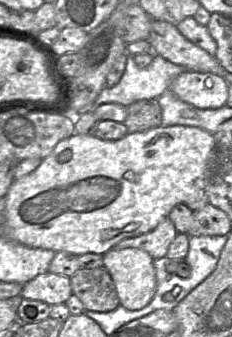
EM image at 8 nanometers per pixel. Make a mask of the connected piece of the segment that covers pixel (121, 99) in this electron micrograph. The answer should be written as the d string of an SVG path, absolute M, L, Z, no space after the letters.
M154 55L152 62L145 68L139 68L133 56L127 56L125 71L120 81L111 88L104 87L94 102L94 107L105 103L128 105L143 99L157 99L170 89L172 81L180 74L191 71L185 66L174 64L160 55Z

